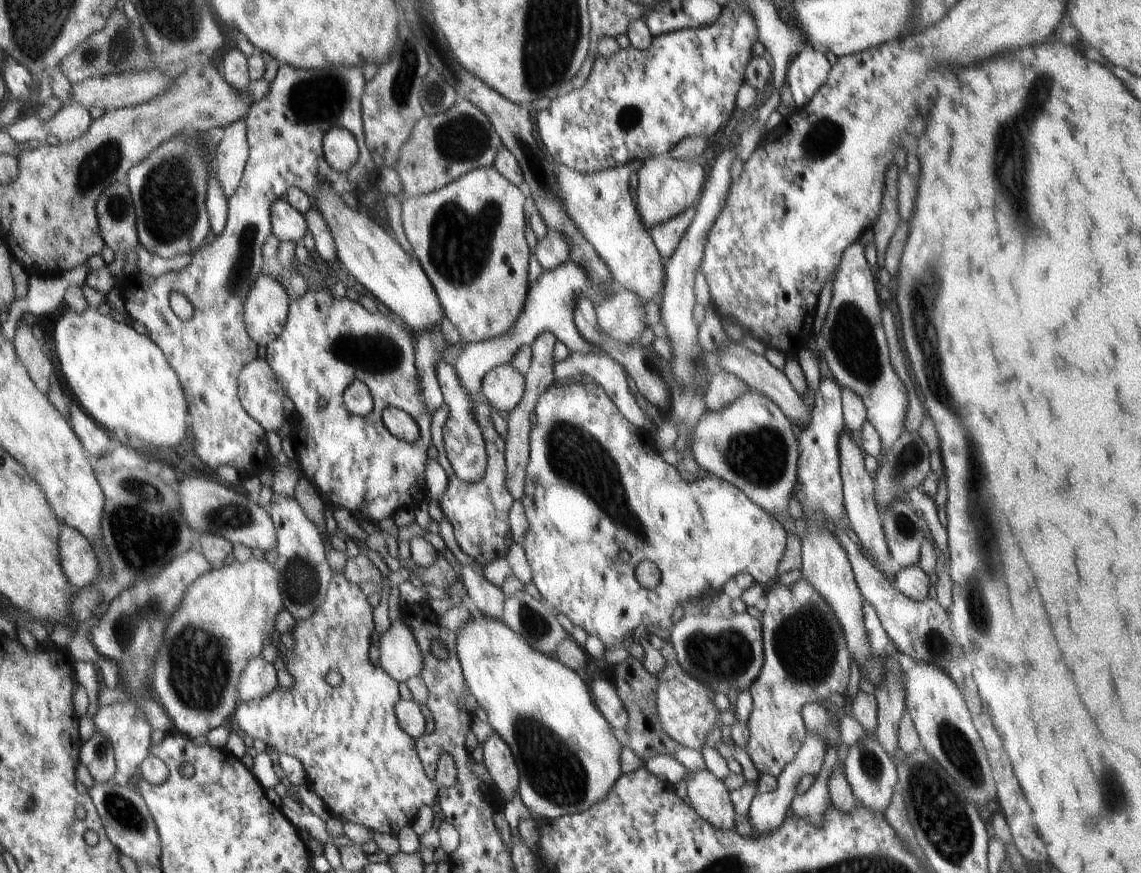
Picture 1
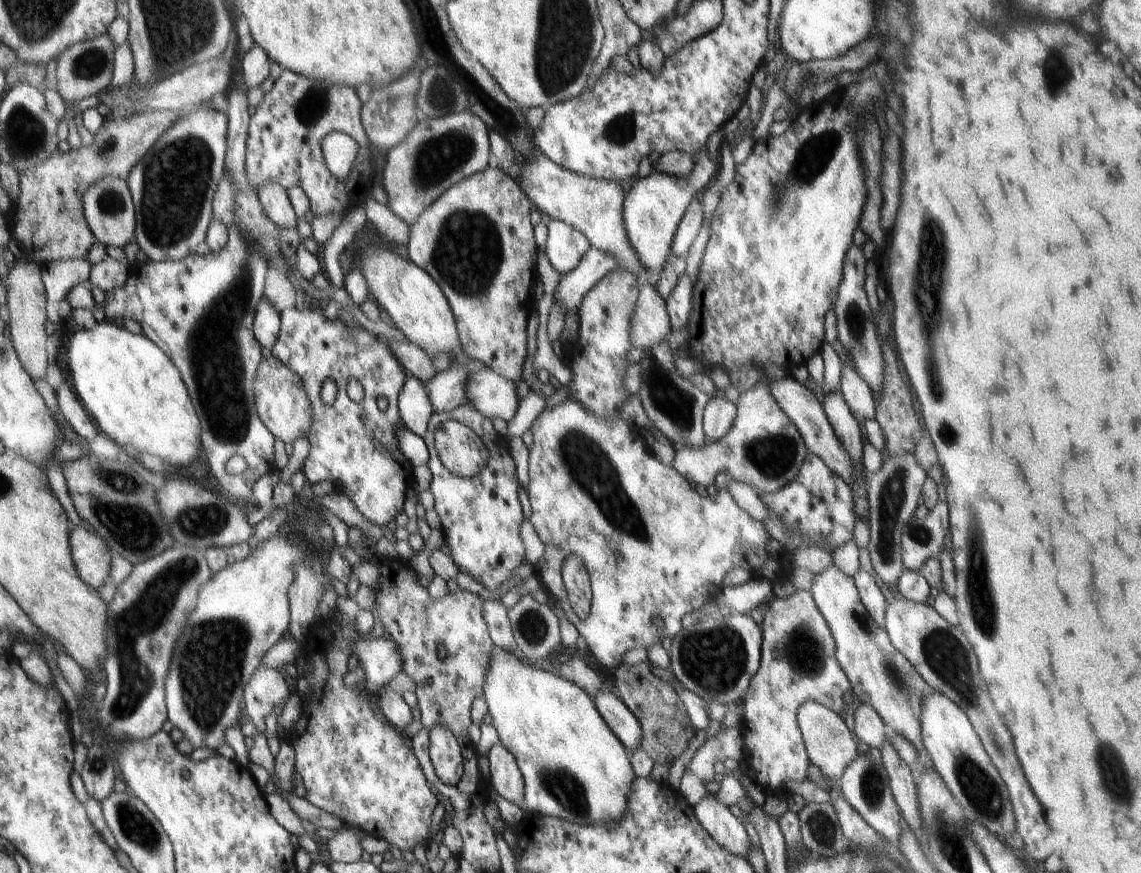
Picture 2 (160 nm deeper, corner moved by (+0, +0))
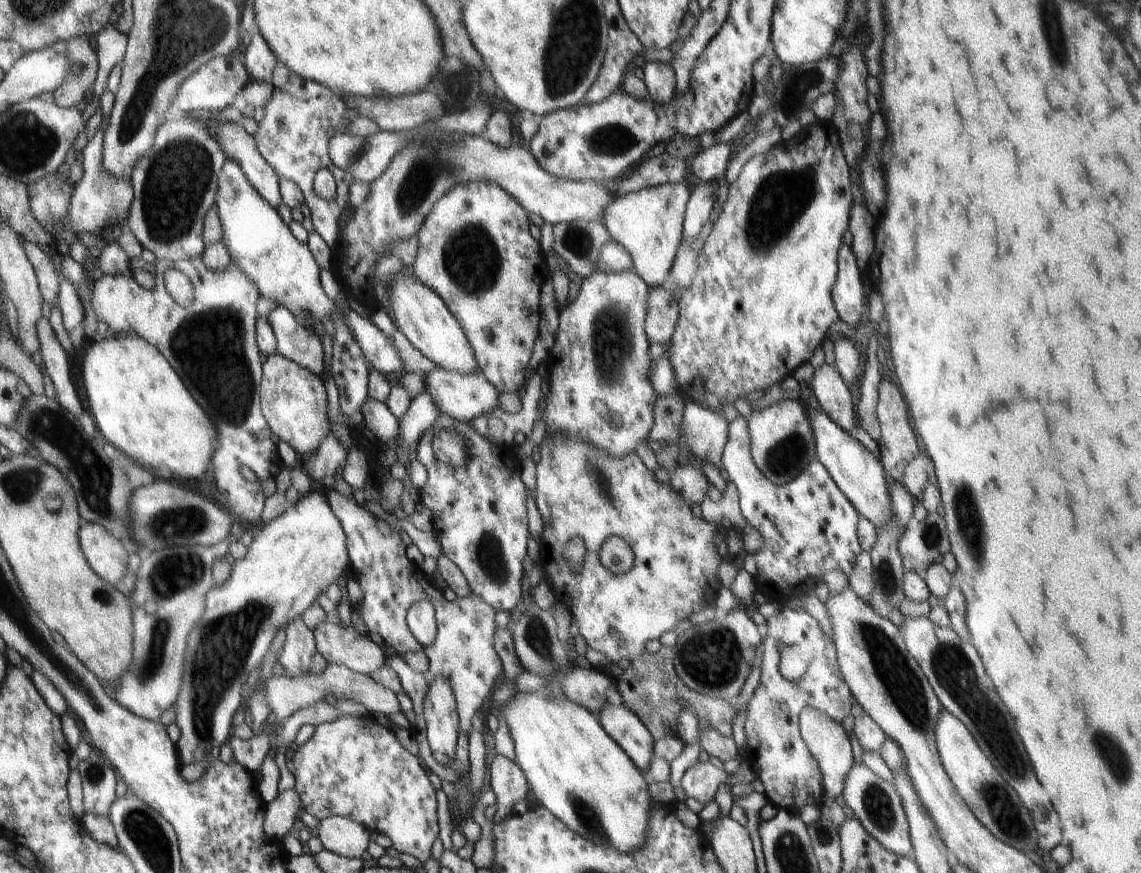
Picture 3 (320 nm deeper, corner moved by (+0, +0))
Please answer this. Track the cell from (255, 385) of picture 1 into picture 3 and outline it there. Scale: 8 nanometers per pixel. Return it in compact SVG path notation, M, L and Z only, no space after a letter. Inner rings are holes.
M278 353L267 356L262 370L261 411L271 432L288 442L296 453L313 453L331 432L323 379Z

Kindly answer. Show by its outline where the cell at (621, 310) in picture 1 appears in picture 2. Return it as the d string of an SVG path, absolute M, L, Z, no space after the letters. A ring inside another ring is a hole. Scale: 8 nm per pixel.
M641 281L636 298L636 308L630 316L630 340L636 348L648 348L660 344L668 332L671 323L664 298L655 288Z

